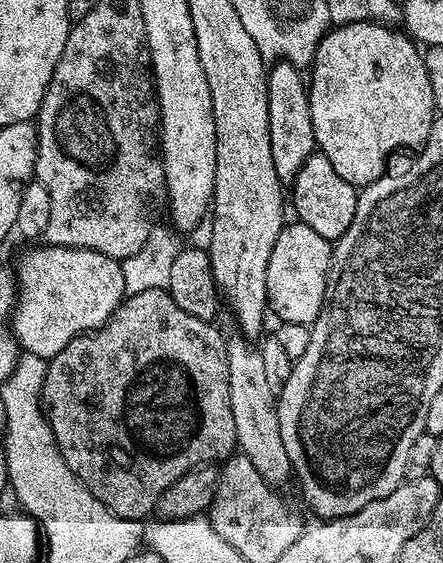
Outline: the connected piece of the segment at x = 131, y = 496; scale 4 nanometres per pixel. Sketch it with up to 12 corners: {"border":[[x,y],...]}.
{"border":[[165,289],[49,358],[68,467],[116,516],[238,449],[226,337]]}

